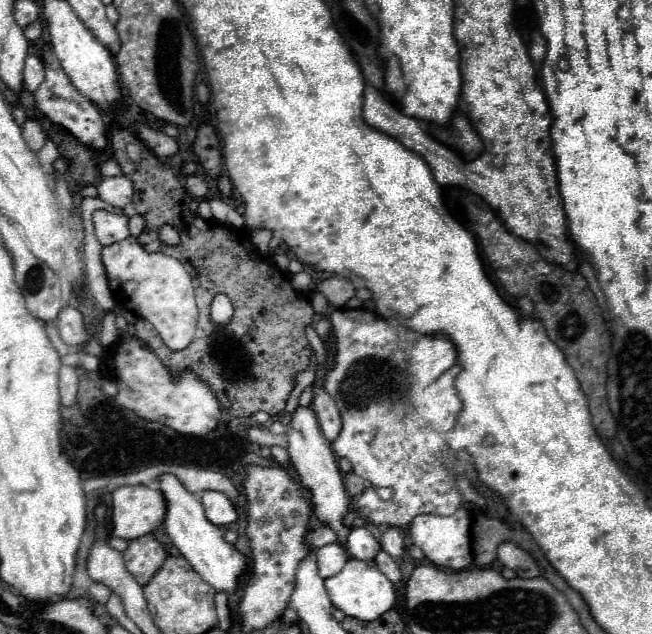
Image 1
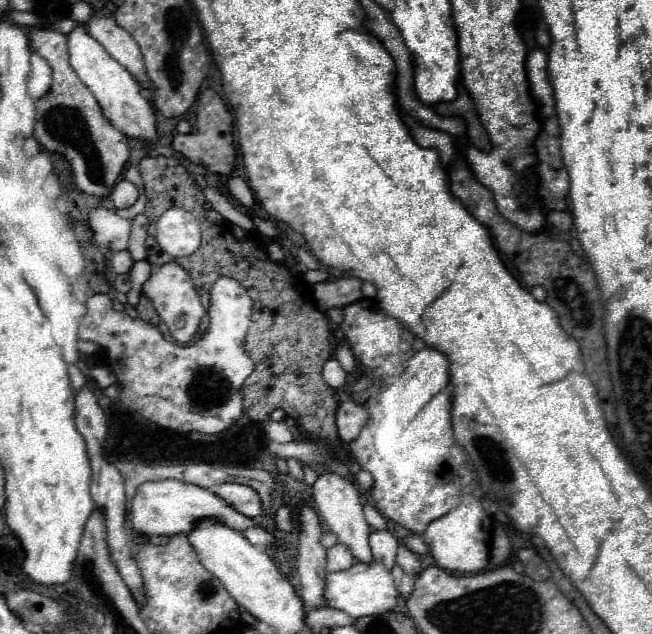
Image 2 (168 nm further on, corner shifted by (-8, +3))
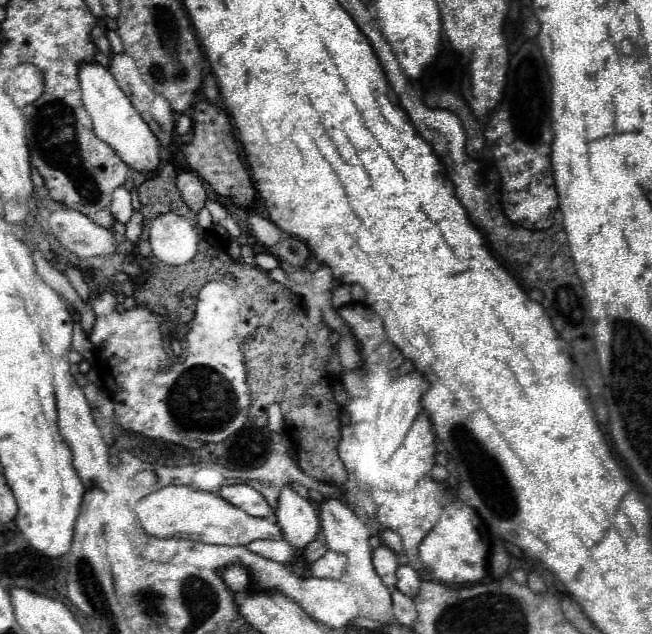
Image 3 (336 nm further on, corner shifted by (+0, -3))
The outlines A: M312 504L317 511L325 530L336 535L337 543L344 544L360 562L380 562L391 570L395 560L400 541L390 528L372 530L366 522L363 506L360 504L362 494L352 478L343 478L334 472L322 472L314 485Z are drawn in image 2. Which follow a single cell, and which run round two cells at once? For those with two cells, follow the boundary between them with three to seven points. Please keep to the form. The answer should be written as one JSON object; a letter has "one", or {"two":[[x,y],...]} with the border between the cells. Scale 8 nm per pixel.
{"A":{"two":[[372,530],[368,534],[367,539],[373,560]]}}

